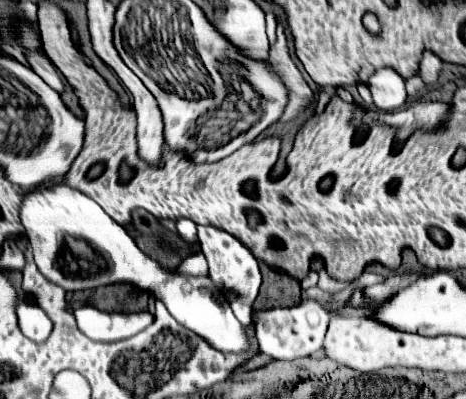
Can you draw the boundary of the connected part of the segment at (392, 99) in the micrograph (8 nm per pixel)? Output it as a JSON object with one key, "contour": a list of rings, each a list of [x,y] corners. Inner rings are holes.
{"contour":[[[381,69],[369,79],[369,89],[377,111],[397,111],[405,105],[405,79],[393,69]]]}

